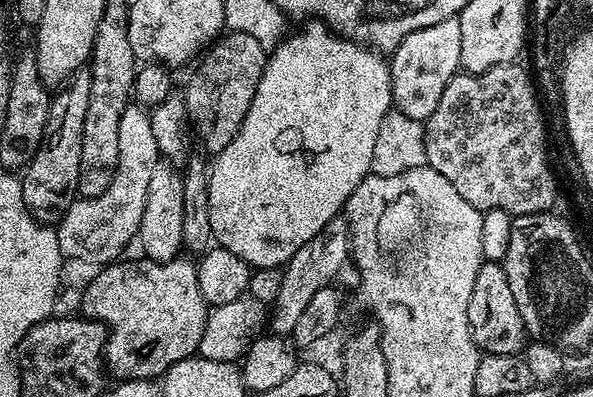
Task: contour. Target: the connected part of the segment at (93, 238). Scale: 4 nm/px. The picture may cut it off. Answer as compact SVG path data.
M129 104L122 112L122 121L118 124L118 168L114 172L114 180L110 180L110 188L97 198L77 197L70 208L55 227L56 239L65 259L76 262L89 262L92 268L107 266L115 262L128 245L137 241L142 224L142 211L146 209L146 192L152 179L154 168L162 161L158 144L154 140L154 132L150 128L150 113L144 106Z

